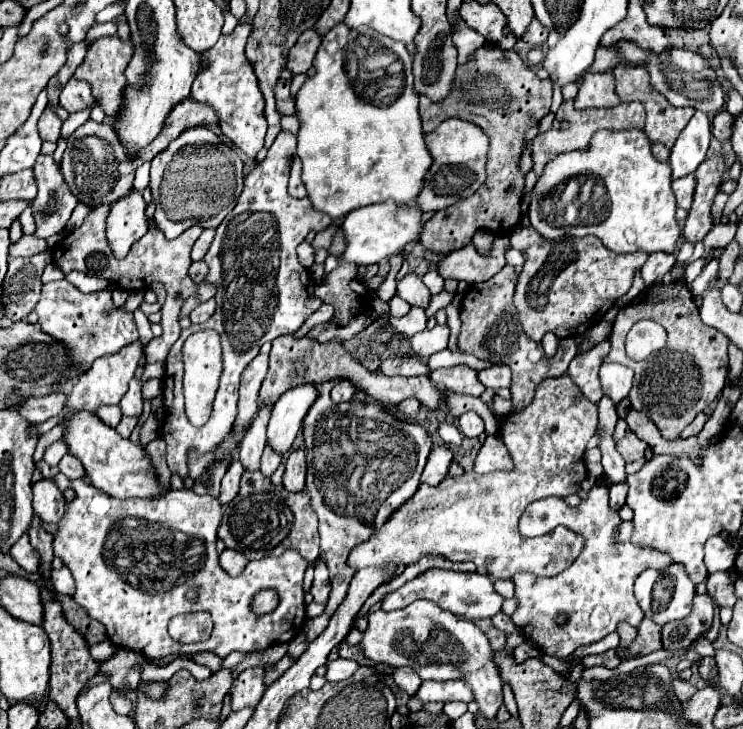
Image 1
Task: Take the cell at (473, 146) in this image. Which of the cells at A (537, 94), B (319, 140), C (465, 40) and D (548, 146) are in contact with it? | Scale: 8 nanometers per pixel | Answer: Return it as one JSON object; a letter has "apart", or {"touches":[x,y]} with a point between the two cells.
{"A":{"touches":[487,155]},"B":{"touches":[428,169]},"C":"apart","D":"apart"}

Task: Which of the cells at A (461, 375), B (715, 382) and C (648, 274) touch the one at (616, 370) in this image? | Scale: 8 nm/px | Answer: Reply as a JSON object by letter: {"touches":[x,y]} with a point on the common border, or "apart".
{"A":"apart","B":{"touches":[620,364]},"C":"apart"}

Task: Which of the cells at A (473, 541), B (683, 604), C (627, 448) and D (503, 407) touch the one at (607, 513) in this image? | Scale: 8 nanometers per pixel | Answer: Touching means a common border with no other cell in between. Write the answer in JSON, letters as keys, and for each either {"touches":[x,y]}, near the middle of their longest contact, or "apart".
{"A":{"touches":[546,534]},"B":{"touches":[636,579]},"C":"apart","D":"apart"}

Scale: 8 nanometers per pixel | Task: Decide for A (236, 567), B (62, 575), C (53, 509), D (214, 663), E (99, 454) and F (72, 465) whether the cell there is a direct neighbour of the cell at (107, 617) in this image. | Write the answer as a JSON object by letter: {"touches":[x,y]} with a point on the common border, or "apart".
{"A":{"touches":[228,572]},"B":{"touches":[72,578]},"C":{"touches":[64,514]},"D":{"touches":[207,651]},"E":{"touches":[117,496]},"F":{"touches":[71,479]}}

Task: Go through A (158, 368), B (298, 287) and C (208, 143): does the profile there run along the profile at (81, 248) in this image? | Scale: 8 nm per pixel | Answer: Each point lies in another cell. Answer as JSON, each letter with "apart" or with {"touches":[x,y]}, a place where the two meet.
{"A":{"touches":[155,362]},"B":{"touches":[172,345]},"C":{"touches":[163,232]}}

